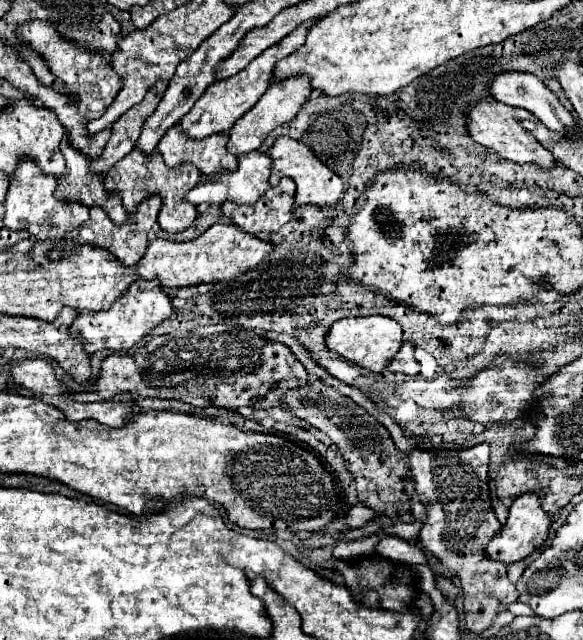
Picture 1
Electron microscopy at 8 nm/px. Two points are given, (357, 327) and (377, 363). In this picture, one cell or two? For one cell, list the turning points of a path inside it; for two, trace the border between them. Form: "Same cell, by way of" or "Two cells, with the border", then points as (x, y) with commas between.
Same cell, by way of (379, 360)

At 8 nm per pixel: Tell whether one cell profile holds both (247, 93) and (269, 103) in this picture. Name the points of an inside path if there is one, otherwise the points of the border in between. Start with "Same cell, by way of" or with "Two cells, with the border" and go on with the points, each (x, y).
Two cells, with the border (227, 133), (232, 129), (238, 118), (247, 114), (258, 103), (262, 94), (266, 92), (272, 82)

